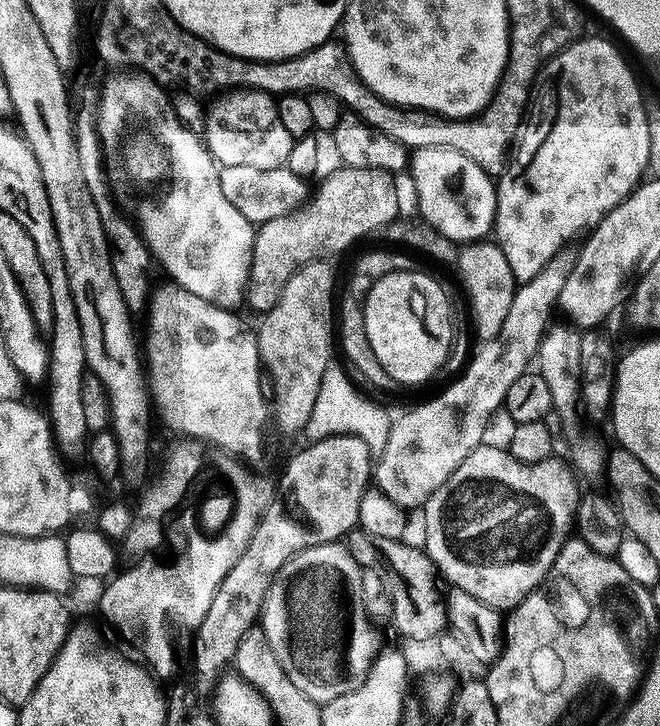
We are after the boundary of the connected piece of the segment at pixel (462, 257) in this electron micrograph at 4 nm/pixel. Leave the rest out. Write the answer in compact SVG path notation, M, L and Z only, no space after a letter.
M491 239L473 240L457 251L454 268L460 271L460 284L468 295L468 308L472 311L472 324L481 336L479 339L484 342L495 340L498 330L502 330L502 322L506 322L510 302L514 302L518 287L510 262L506 262L506 254L502 254L500 245Z

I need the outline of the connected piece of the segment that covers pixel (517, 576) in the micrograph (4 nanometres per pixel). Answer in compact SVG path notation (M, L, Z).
M481 446L473 450L470 455L460 463L454 470L454 474L450 474L450 478L446 478L446 482L442 482L442 486L438 486L438 490L434 490L434 494L430 494L422 507L426 514L426 542L423 551L428 553L428 559L435 564L439 575L449 580L452 588L461 588L466 594L472 595L474 598L481 600L482 603L488 604L497 610L511 610L519 606L526 597L540 587L544 583L544 579L548 576L548 571L554 566L554 562L558 558L563 546L574 532L574 525L577 523L577 508L582 497L582 489L576 485L576 480L572 477L573 469L563 464L557 458L549 458L533 464L524 464L523 461L511 456L507 447L487 448Z

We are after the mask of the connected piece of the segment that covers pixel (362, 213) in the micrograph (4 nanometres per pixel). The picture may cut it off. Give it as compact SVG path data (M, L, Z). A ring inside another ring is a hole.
M343 166L337 167L337 172L332 172L328 177L325 178L324 181L320 184L320 189L313 191L311 195L307 197L305 203L301 204L299 207L293 209L292 212L286 213L282 218L274 218L270 222L266 222L265 224L259 225L256 228L256 242L254 247L252 248L252 270L250 273L250 304L252 300L252 304L254 307L258 308L259 313L269 312L272 307L278 302L278 298L282 294L282 290L286 286L286 282L290 279L290 277L298 271L302 266L306 266L310 262L314 262L315 260L328 260L329 258L333 258L332 256L336 256L339 252L344 252L348 247L351 246L355 240L360 240L363 236L368 236L371 234L379 233L380 228L384 224L389 224L391 220L397 219L398 213L396 212L400 208L400 196L396 193L396 184L391 175L387 172L381 172L378 168L345 168Z

